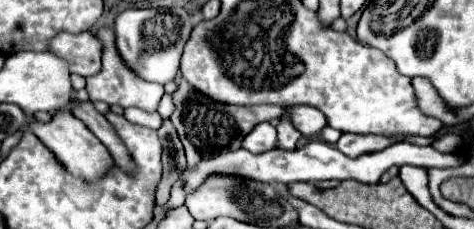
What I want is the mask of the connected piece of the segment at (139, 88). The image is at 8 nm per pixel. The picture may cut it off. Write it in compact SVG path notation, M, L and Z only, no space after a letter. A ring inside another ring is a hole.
M99 27L95 37L101 41L103 45L103 65L101 71L93 77L87 77L87 91L89 91L89 99L91 101L105 101L109 105L121 105L121 107L139 107L143 111L155 111L159 99L163 97L163 85L159 83L149 83L145 79L141 79L133 69L127 67L127 63L121 59L117 45L115 45L115 31L113 27Z

